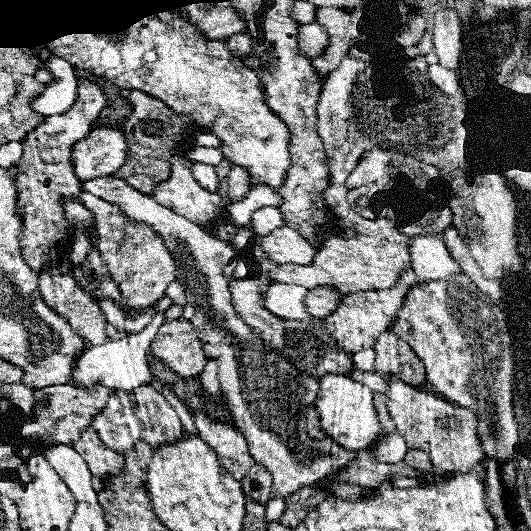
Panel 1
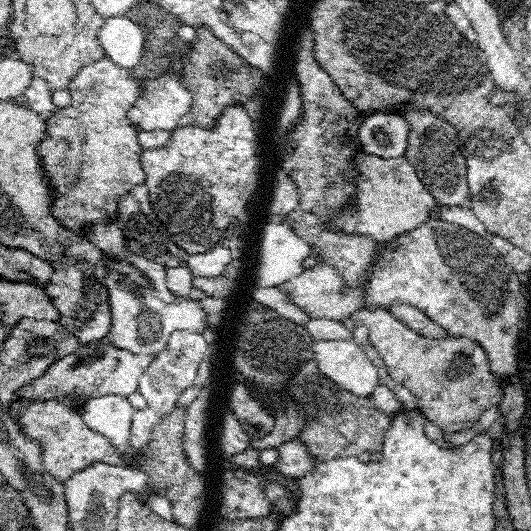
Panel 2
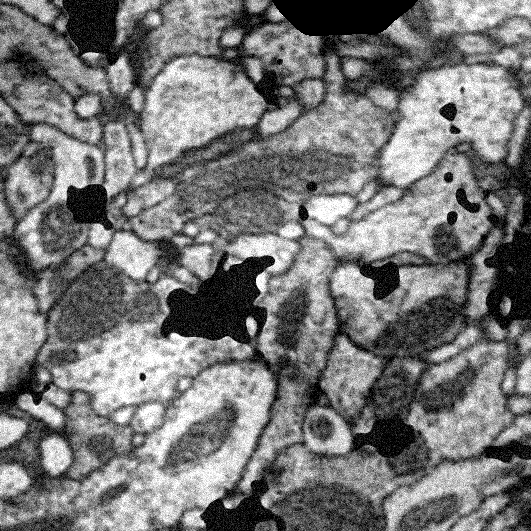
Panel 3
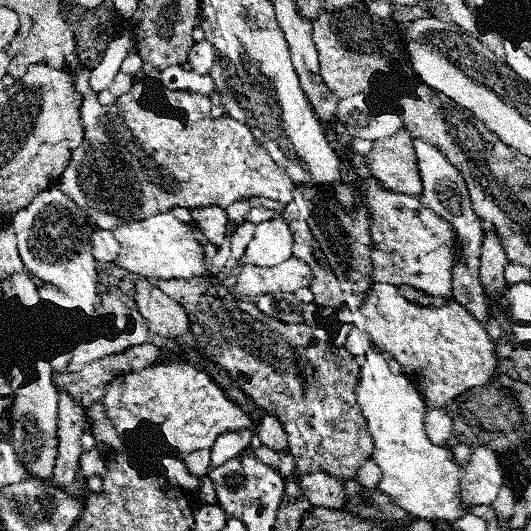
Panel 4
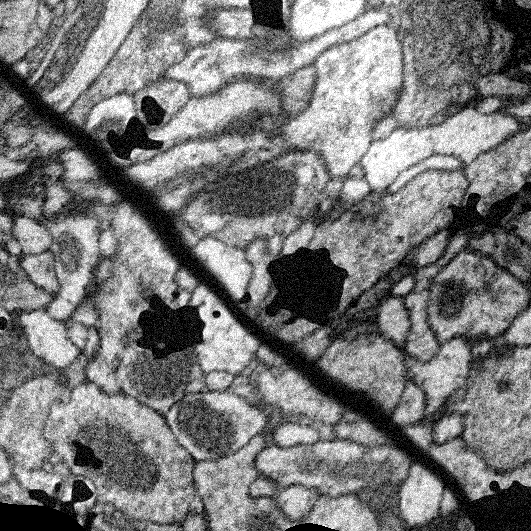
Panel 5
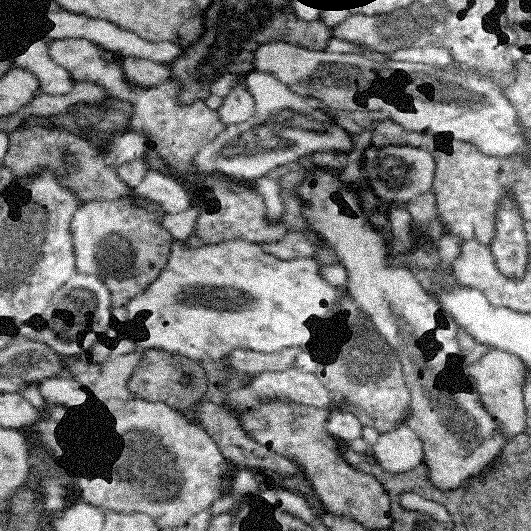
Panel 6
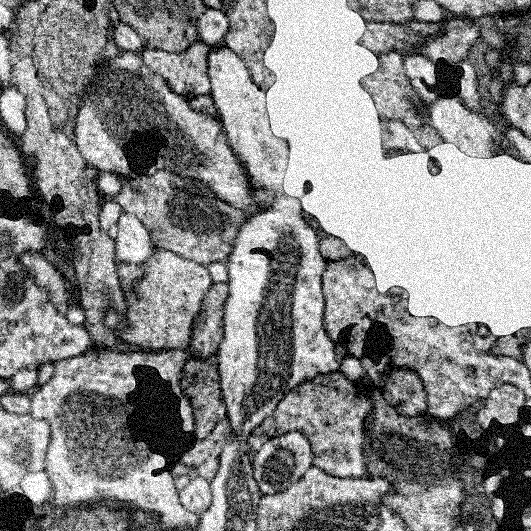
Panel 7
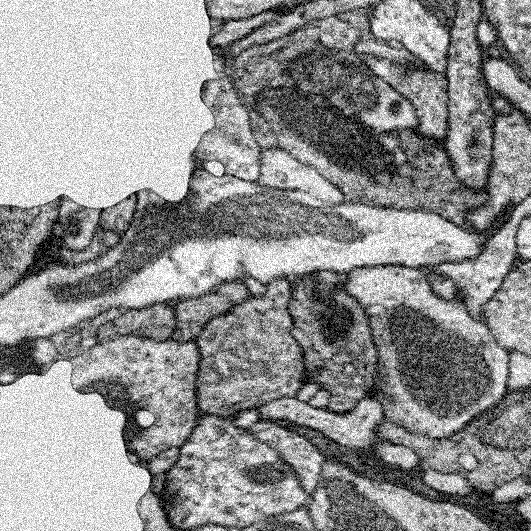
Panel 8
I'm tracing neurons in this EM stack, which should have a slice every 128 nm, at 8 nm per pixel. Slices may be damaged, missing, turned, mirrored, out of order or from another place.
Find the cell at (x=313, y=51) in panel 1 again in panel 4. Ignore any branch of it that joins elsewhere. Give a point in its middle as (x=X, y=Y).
(x=305, y=58)

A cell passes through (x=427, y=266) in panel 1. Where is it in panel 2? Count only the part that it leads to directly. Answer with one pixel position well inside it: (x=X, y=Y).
(x=461, y=216)

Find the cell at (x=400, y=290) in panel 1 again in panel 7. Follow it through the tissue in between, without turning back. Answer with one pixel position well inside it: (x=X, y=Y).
(x=209, y=331)

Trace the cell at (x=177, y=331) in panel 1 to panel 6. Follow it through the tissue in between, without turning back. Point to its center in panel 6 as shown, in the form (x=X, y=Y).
(x=163, y=377)

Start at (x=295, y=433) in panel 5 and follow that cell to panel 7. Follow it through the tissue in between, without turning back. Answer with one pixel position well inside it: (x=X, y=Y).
(x=196, y=497)

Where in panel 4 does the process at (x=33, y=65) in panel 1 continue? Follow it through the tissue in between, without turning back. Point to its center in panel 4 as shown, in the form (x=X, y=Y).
(x=44, y=38)

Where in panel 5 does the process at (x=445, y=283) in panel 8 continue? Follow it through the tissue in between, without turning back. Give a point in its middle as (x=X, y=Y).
(x=297, y=88)

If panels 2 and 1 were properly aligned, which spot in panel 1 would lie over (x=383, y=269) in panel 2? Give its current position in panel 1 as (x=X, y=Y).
(x=392, y=317)

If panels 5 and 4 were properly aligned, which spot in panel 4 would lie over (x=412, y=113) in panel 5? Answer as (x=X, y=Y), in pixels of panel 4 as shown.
(x=421, y=397)

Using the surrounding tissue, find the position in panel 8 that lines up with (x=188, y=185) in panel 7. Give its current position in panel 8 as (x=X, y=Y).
(x=357, y=308)

